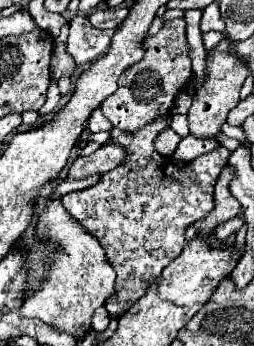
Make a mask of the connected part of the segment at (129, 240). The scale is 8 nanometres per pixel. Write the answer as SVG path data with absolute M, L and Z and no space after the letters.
M163 116L147 123L145 127L137 129L135 133L125 133L121 129L113 129L111 131L113 143L123 145L127 149L127 161L119 169L113 169L111 173L103 173L103 179L95 187L85 189L85 191L67 193L61 199L61 203L69 211L69 215L75 217L83 225L83 229L101 243L101 247L105 249L107 261L111 263L111 267L117 273L115 295L111 295L105 301L105 309L109 311L111 317L121 317L139 297L143 297L147 287L161 275L161 271L175 257L181 255L183 247L187 245L185 229L191 223L195 223L197 219L205 217L209 213L209 209L213 207L213 187L217 183L219 173L227 165L229 151L225 147L217 147L217 149L193 159L185 167L179 167L179 165L171 163L171 159L165 159L163 155L159 155L154 148L154 140L170 126L170 123L171 116Z

